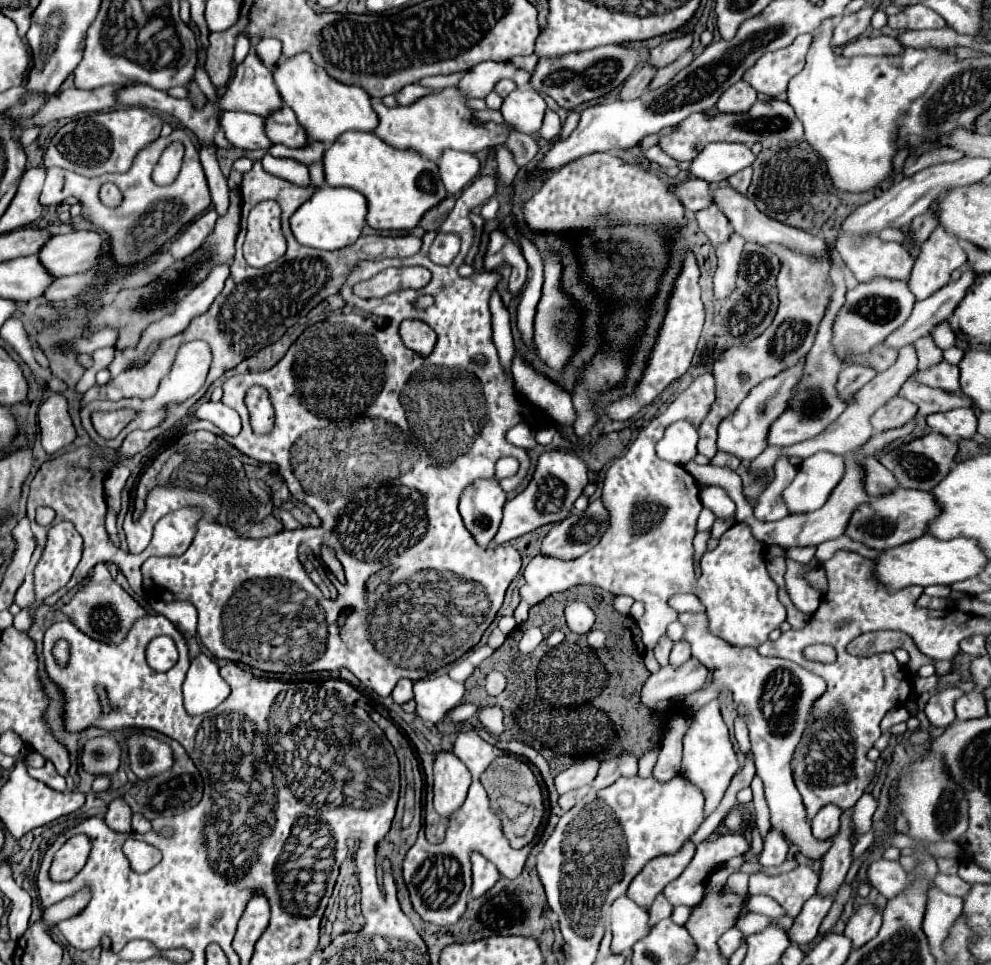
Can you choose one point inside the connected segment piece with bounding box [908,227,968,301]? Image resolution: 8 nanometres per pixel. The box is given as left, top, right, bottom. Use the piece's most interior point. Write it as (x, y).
(941, 253)

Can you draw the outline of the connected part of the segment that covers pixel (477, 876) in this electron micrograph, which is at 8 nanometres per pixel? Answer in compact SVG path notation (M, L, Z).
M472 853L470 861L472 861L472 879L474 879L472 895L478 897L478 895L482 895L482 891L490 889L490 887L500 879L500 873L498 873L496 865L490 863L490 861L488 861L484 855L480 855L480 853Z

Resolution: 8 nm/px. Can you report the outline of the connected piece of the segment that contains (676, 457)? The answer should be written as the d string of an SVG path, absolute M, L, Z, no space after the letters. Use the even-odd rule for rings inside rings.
M680 421L666 429L664 437L656 445L656 451L666 461L686 465L696 455L696 441L698 441L696 429L690 427L690 423Z

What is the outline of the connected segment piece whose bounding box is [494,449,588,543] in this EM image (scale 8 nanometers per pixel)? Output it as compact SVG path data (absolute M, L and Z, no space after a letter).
M566 449L544 451L538 459L530 485L520 495L516 495L512 501L504 505L504 517L502 517L502 523L500 523L500 529L494 541L506 543L514 537L534 531L536 527L566 519L570 515L574 501L580 497L586 485L588 485L588 467L576 453L566 451Z

